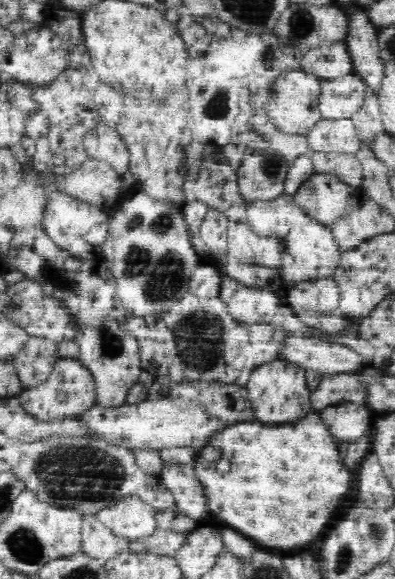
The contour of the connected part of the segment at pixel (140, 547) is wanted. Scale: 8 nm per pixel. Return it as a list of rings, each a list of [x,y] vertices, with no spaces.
[[[157,529],[150,536],[136,543],[125,545],[135,553],[171,556],[184,543],[185,534],[175,529]]]

